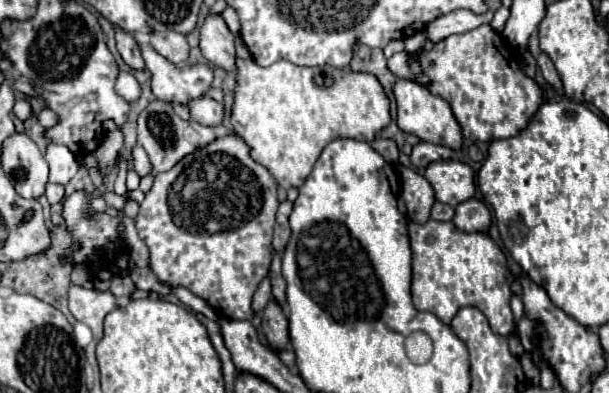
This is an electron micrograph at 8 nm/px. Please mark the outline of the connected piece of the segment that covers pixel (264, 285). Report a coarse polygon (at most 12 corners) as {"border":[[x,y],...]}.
{"border":[[265,277],[253,295],[253,311],[261,313],[271,299],[271,281]]}

